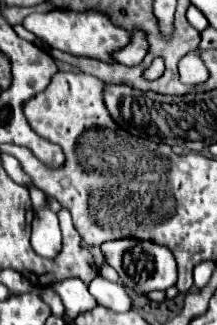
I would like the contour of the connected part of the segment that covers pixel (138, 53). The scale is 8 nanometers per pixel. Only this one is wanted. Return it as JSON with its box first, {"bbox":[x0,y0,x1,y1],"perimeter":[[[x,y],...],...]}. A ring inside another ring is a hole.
{"bbox":[115,28,149,66],"perimeter":[[[135,28],[129,46],[125,46],[125,50],[119,50],[119,52],[115,54],[115,60],[117,60],[119,64],[125,64],[125,66],[137,66],[137,64],[141,64],[141,60],[145,58],[147,50],[149,50],[149,42],[147,42],[147,38],[145,38],[145,32]]]}

